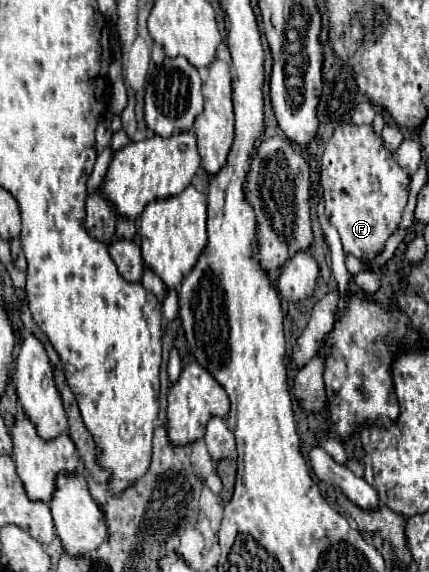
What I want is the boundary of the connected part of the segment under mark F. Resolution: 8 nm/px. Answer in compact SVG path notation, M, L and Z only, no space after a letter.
M341 125L331 141L327 143L327 149L323 153L323 167L321 167L321 183L325 193L325 215L331 221L331 225L337 227L345 253L353 253L357 259L373 257L379 253L389 239L389 235L399 227L401 213L407 205L409 197L409 175L397 165L393 159L393 153L383 147L383 139L377 137L371 129L371 125Z

